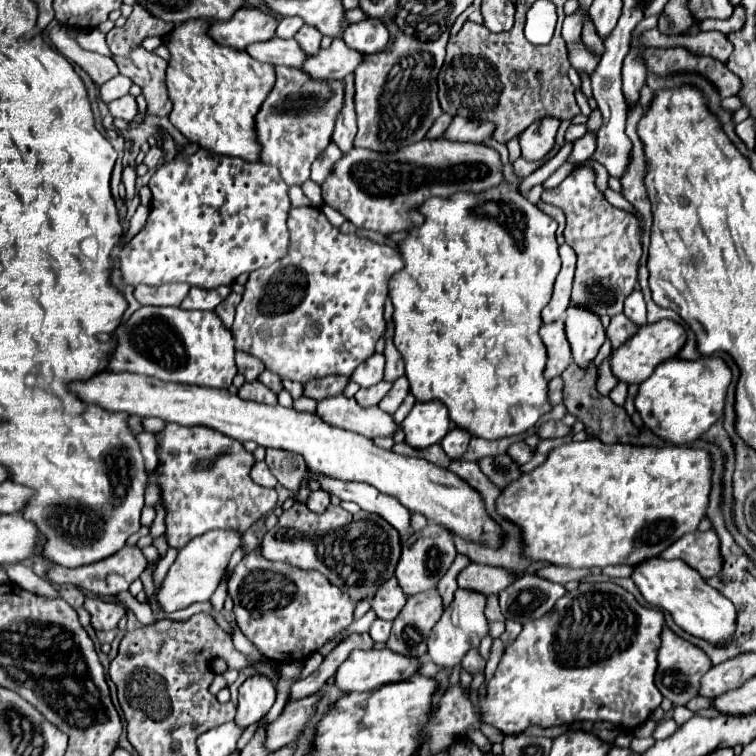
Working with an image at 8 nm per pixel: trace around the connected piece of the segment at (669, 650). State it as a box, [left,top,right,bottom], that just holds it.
[655,626,713,706]

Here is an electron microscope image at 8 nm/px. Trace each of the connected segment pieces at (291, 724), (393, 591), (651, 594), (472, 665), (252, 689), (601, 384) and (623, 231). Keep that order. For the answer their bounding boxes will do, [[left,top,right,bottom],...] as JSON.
[[265,692,323,750],[373,578,407,620],[631,556,735,644],[461,649,486,674],[235,674,275,728],[597,356,617,394],[541,168,641,316]]

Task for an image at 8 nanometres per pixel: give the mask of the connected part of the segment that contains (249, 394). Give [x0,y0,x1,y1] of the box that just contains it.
[239,380,277,404]

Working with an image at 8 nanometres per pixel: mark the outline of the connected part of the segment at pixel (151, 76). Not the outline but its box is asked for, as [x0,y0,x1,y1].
[113,46,173,116]

